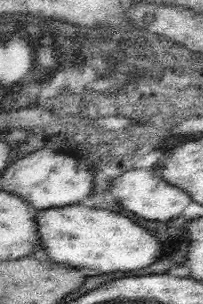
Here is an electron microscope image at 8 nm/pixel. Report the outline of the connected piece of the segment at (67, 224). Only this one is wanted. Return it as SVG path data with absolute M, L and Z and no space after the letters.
M70 205L38 211L34 217L38 227L38 247L46 253L48 259L70 265L76 271L132 271L146 267L160 255L160 243L148 235L148 231L140 229L118 212L108 213L88 209L84 205Z

